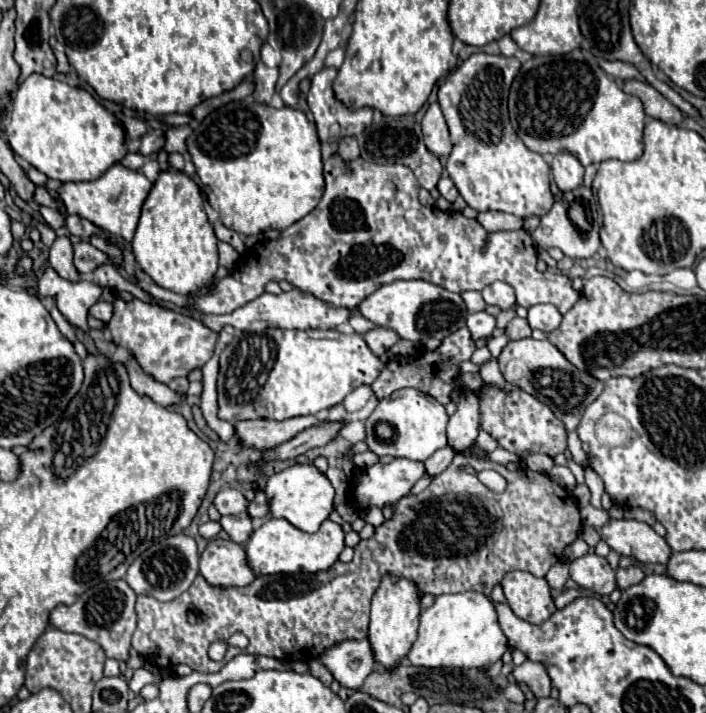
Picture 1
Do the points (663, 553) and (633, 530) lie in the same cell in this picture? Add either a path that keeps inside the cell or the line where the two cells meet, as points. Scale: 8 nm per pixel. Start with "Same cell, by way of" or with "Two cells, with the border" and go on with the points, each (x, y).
Same cell, by way of (635, 544)

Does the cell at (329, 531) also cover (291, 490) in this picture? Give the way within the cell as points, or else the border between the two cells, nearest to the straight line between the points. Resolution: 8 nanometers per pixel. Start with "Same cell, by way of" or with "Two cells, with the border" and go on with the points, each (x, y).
Two cells, with the border (269, 518), (283, 518), (288, 520), (292, 526), (296, 526), (296, 528), (310, 534), (315, 534), (320, 529), (322, 522), (328, 519)

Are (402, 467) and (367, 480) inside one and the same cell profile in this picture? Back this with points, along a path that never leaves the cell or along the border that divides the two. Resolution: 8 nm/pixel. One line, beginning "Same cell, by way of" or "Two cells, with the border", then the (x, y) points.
Same cell, by way of (367, 484)

